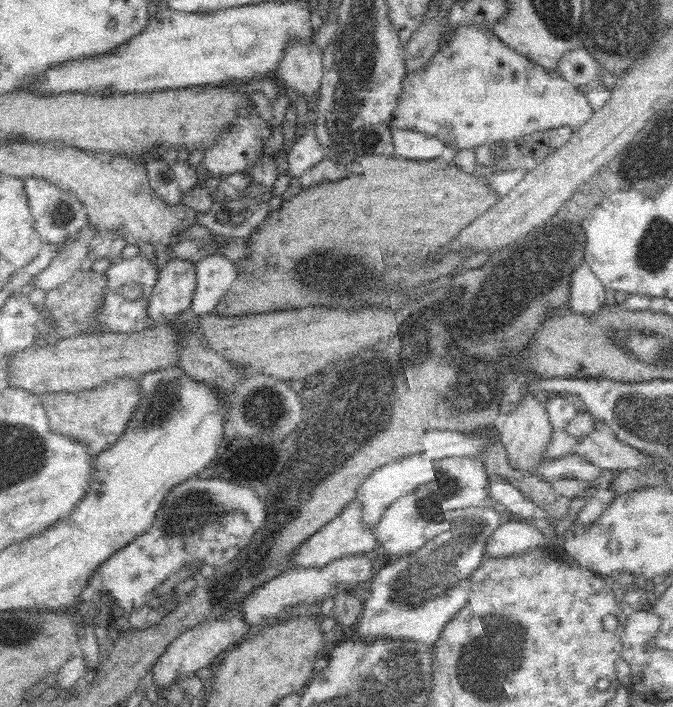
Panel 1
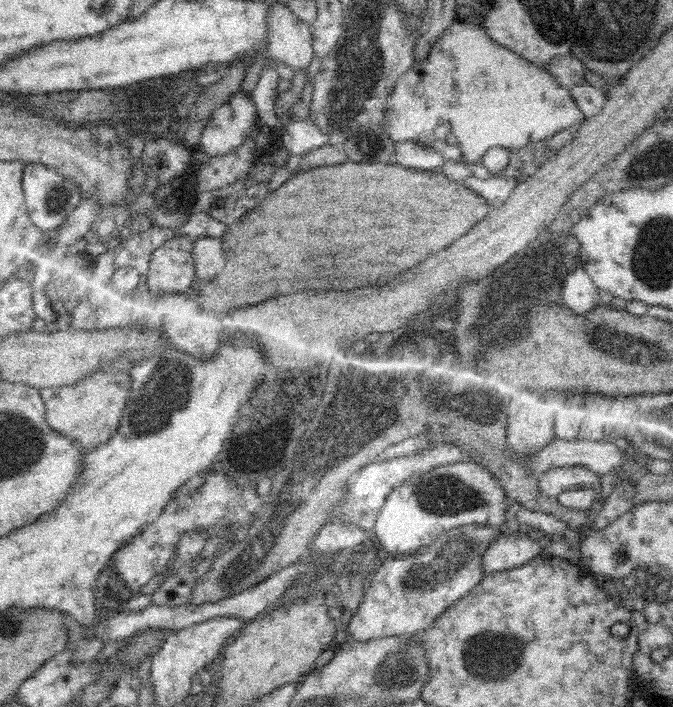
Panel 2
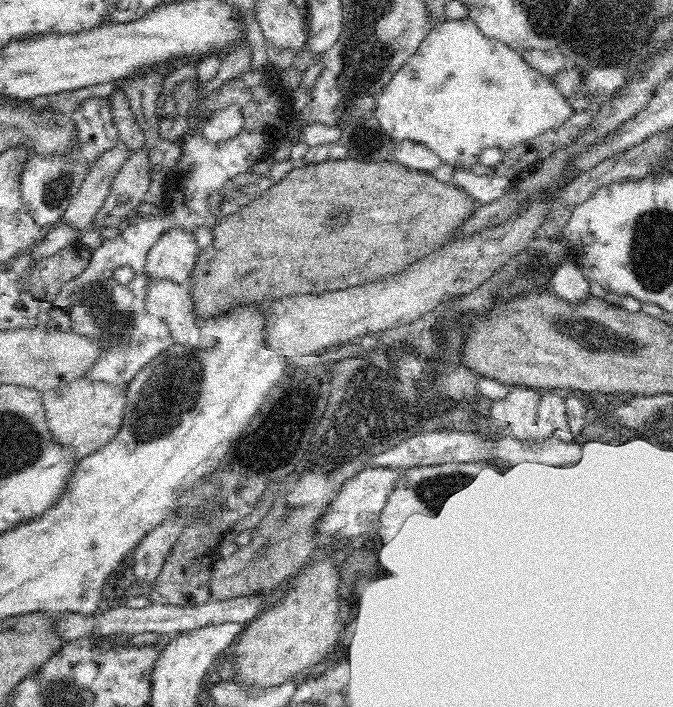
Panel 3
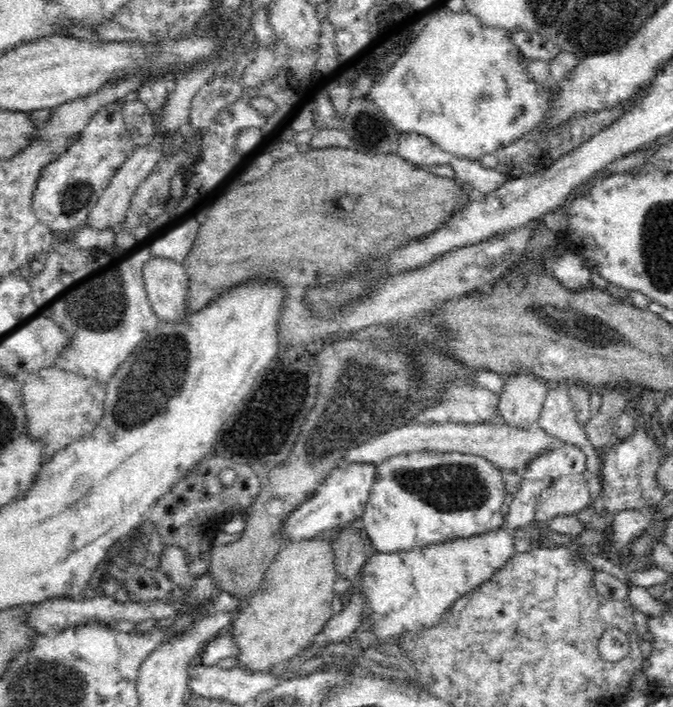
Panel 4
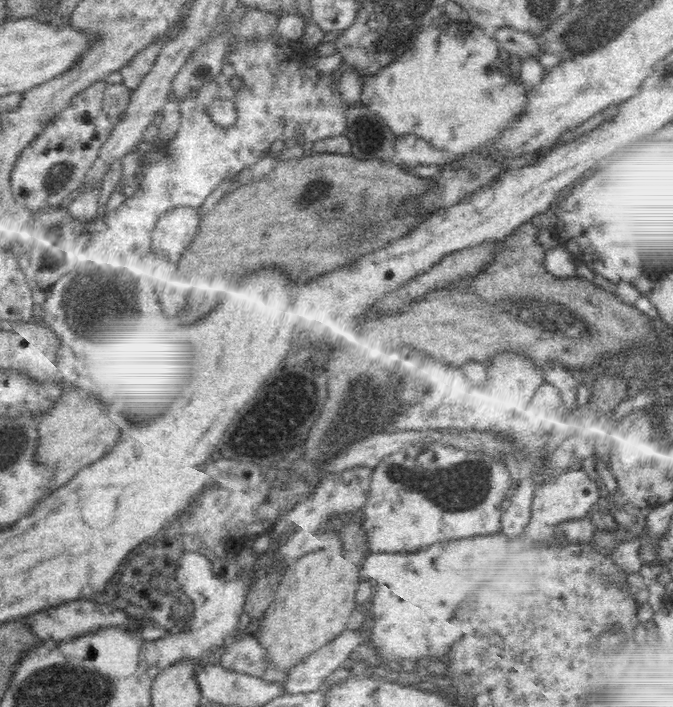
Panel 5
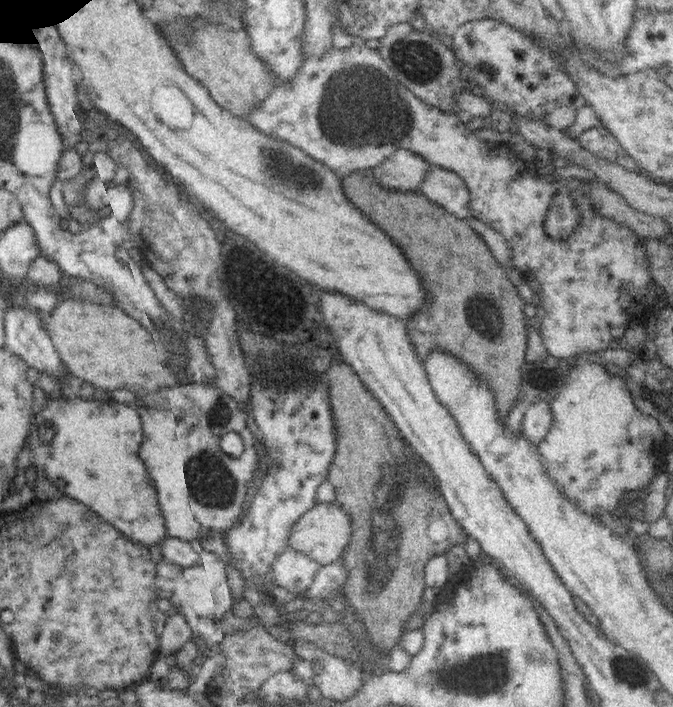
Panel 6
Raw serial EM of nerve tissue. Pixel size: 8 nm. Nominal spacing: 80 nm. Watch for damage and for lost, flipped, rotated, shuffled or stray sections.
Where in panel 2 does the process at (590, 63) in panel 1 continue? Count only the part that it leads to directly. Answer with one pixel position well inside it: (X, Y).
(566, 69)

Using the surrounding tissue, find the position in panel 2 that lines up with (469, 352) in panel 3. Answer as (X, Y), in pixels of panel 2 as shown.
(473, 354)

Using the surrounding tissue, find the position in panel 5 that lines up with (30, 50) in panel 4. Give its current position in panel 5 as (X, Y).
(11, 35)

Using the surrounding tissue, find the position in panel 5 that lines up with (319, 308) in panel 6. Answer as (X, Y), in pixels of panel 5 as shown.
(299, 361)

